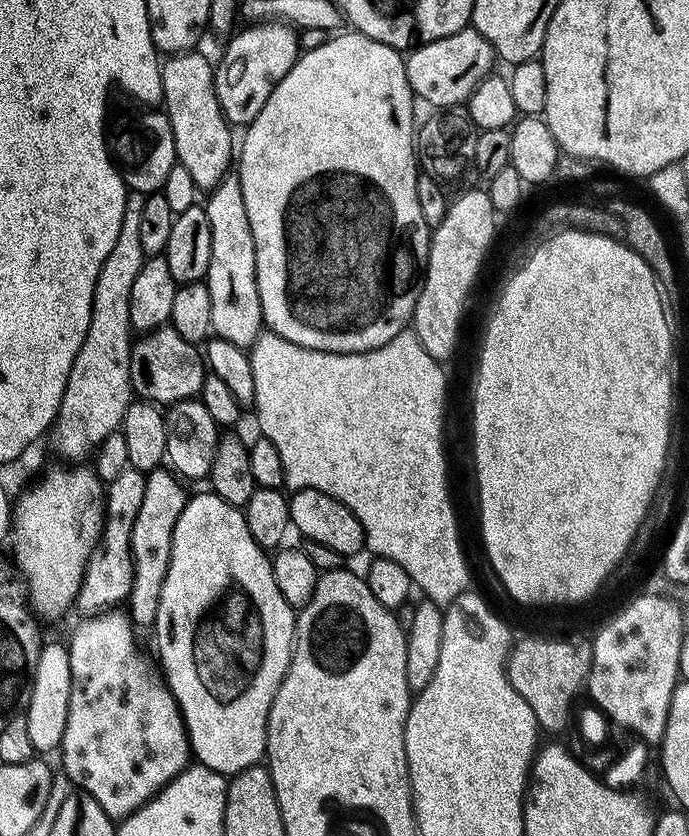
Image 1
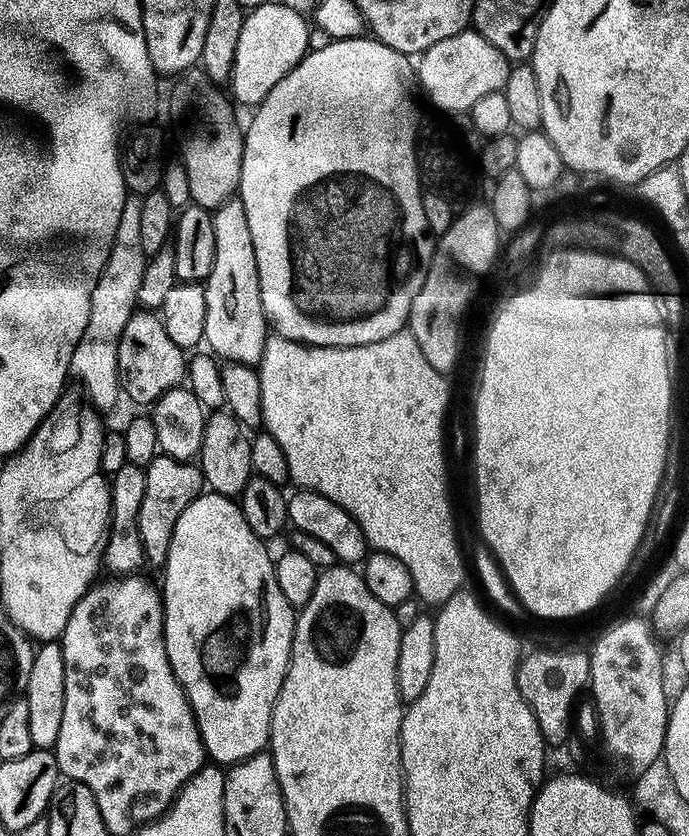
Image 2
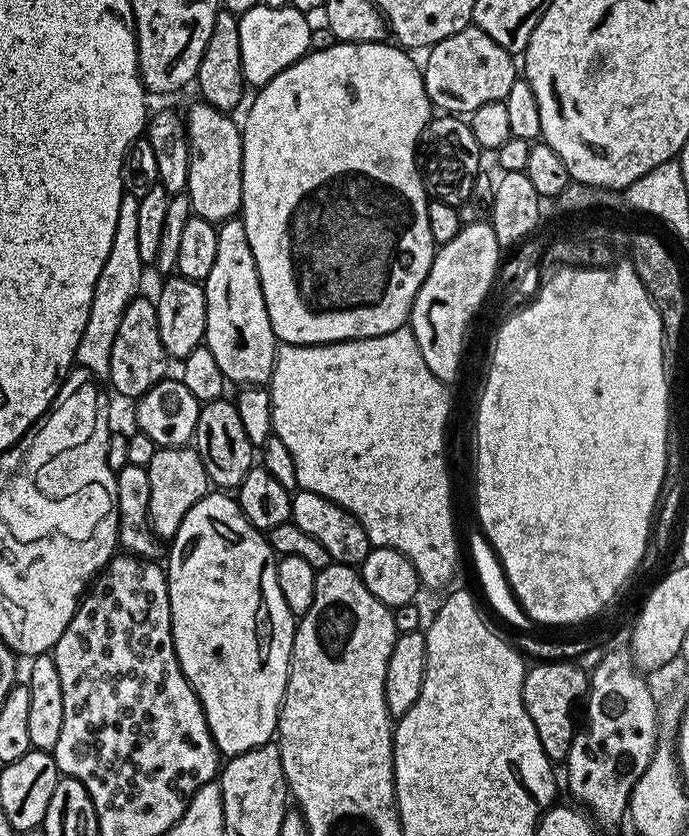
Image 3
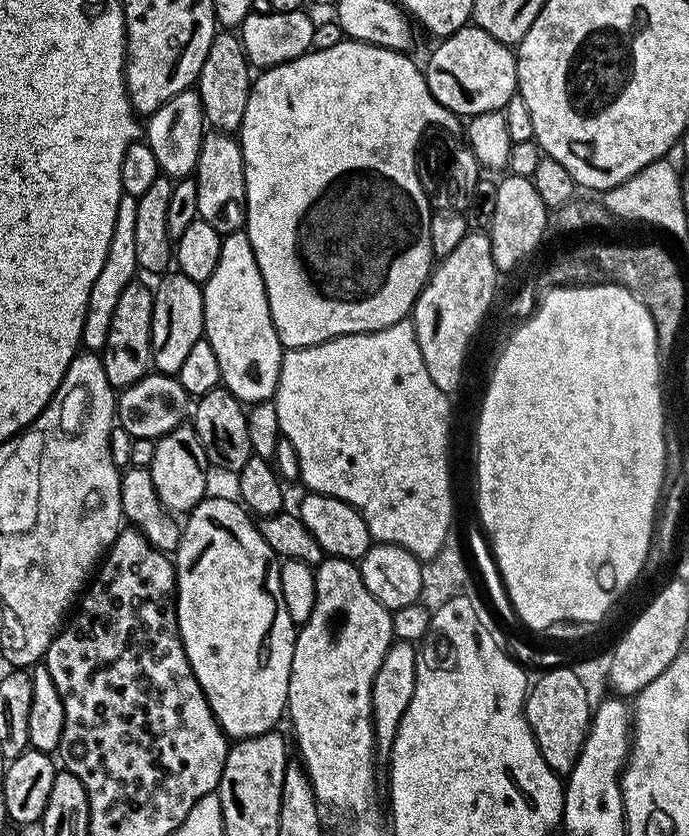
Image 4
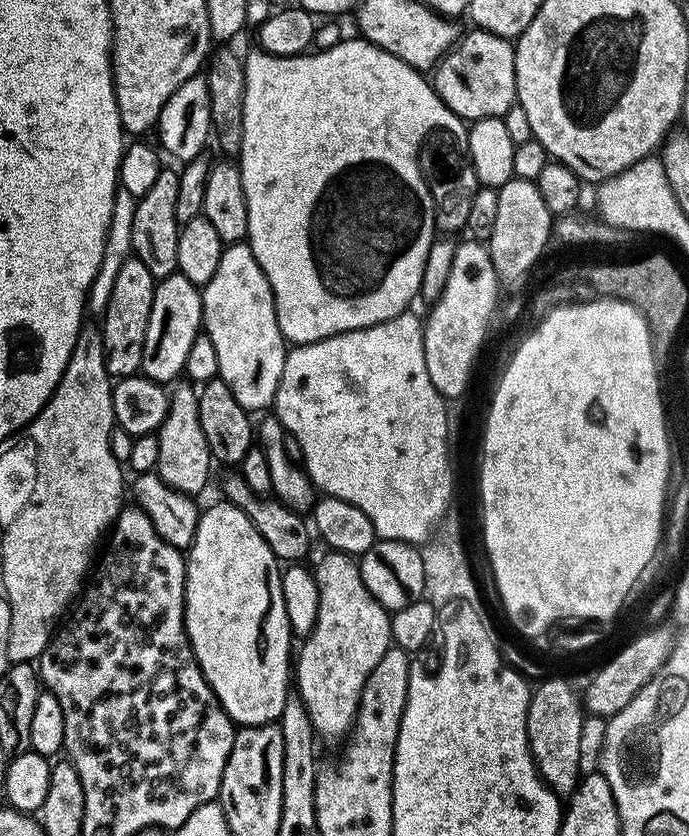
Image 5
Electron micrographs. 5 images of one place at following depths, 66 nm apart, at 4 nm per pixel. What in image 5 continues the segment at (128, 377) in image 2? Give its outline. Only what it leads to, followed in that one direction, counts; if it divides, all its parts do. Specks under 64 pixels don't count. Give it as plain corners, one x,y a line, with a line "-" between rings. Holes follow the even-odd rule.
135,258
122,262
122,270
118,270
118,279
114,281
114,290
110,290
110,302
102,317
104,357
109,377
134,376
140,372
146,322
150,322
150,306
154,306
156,281
157,277
152,276
145,264

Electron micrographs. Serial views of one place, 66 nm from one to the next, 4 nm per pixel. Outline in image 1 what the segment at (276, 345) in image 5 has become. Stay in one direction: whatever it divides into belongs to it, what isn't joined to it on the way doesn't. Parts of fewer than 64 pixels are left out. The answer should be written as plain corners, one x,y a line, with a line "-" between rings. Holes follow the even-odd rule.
225,176
217,188
207,193
208,201
203,205
210,218
210,270
206,283
210,290
212,332
234,346
248,350
260,337
265,327
262,302
256,281
256,247
254,234
250,230
250,218
246,218
246,202
242,198
240,177

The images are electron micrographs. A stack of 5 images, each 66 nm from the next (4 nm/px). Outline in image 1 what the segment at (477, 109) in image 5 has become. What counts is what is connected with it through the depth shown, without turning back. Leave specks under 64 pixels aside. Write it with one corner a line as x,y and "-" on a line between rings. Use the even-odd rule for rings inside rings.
469,26
450,34
446,38
438,38
434,42
411,49
407,53
404,69
408,75
408,85
419,99
421,96
426,103
432,104
428,106
433,109
452,110
463,105
476,87
489,76
493,71
492,60
494,61
494,53
490,42
486,42
486,38
482,38
482,34
478,34
475,28

